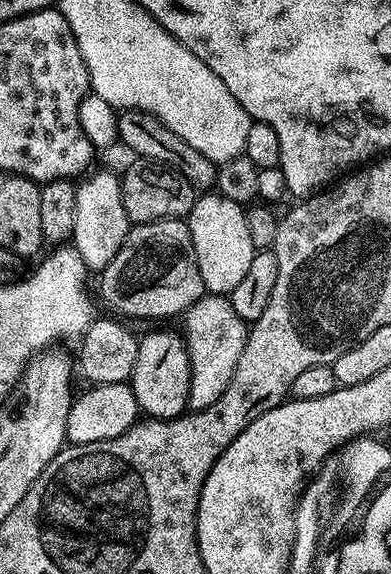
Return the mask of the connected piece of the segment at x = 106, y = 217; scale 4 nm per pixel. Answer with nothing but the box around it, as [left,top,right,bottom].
[71,173,133,271]

